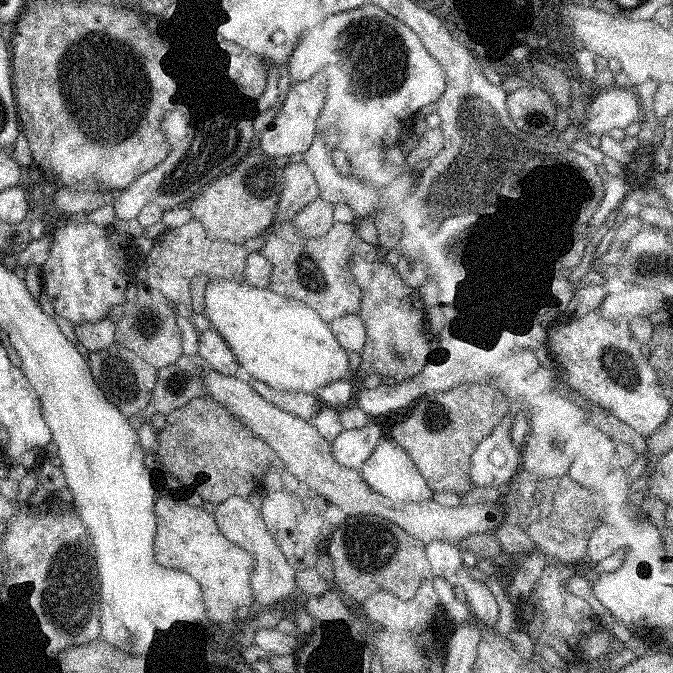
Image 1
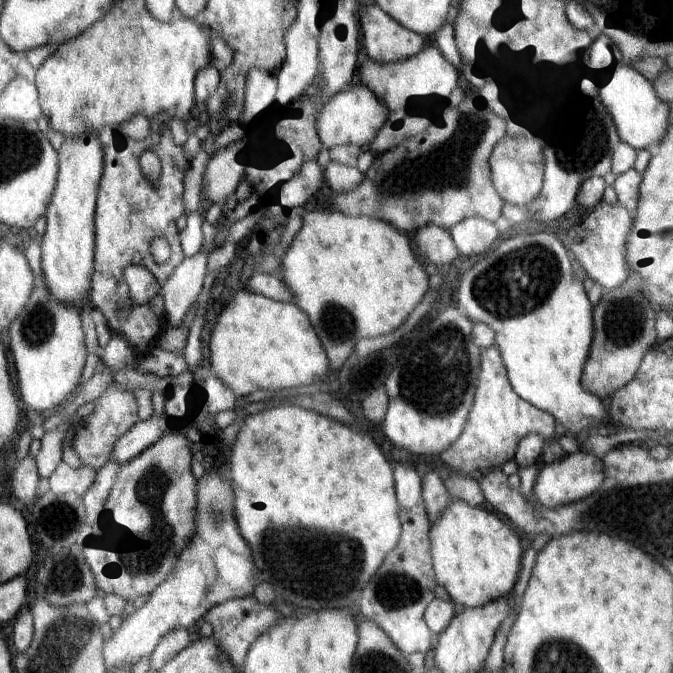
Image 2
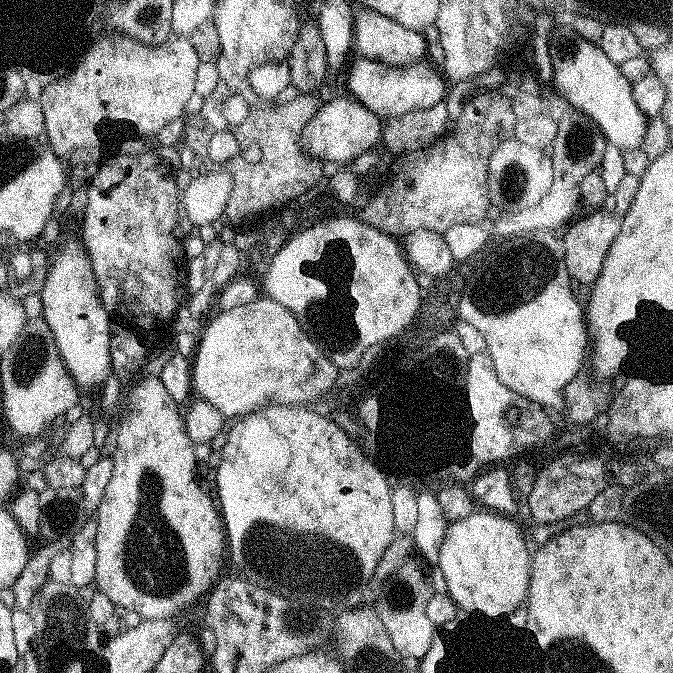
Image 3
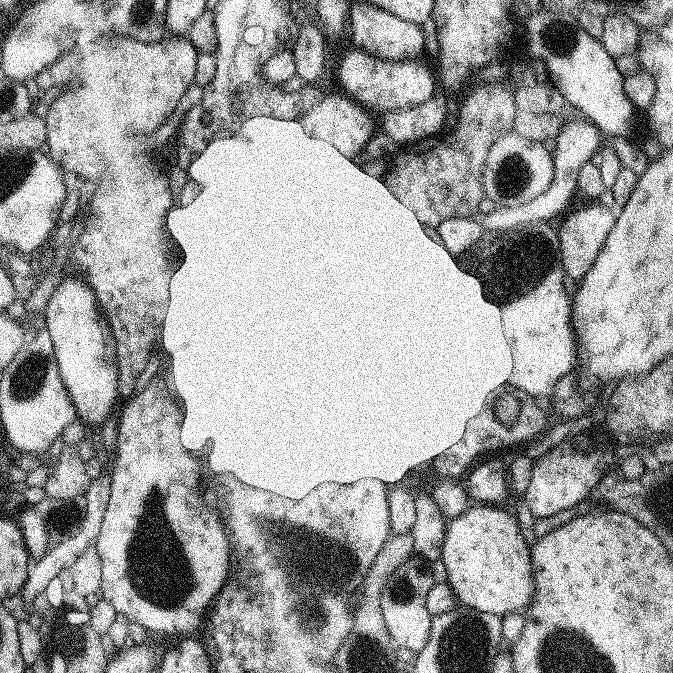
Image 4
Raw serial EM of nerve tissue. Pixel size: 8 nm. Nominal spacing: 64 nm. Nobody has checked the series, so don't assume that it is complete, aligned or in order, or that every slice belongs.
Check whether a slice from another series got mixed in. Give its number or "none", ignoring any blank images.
1

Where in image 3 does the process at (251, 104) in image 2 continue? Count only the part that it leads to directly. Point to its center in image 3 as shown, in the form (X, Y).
(269, 80)

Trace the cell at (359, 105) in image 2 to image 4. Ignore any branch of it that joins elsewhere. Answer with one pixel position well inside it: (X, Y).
(337, 130)

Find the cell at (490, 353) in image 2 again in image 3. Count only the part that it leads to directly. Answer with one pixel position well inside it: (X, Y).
(488, 438)

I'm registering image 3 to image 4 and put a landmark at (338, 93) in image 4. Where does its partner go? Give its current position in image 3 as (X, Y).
(341, 101)

